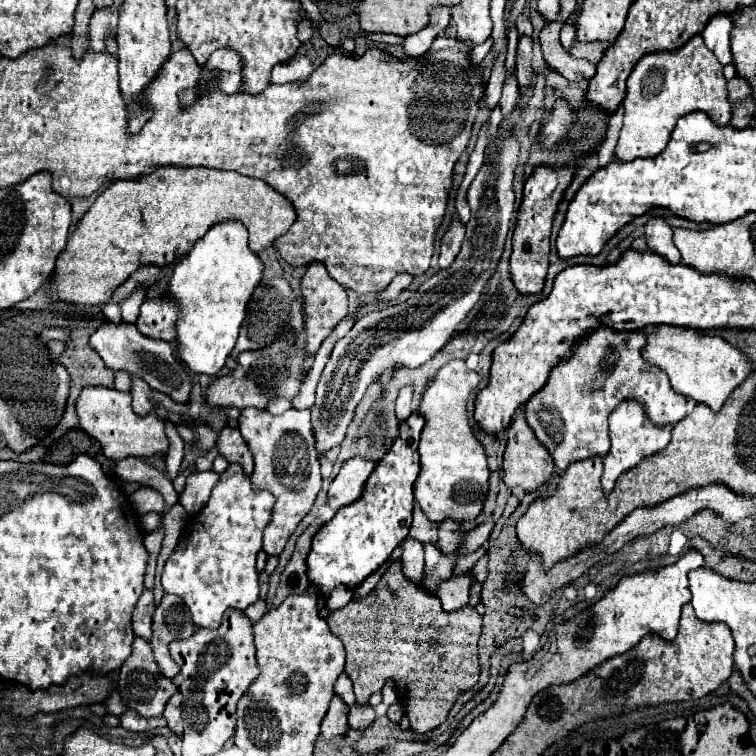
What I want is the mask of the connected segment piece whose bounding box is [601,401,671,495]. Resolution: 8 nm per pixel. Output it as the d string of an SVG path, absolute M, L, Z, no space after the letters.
M621 401L621 405L609 415L609 439L611 439L611 449L609 455L603 457L603 475L601 475L601 487L605 495L613 489L617 477L631 467L639 465L643 459L659 453L671 439L671 425L665 427L655 427L643 413L641 405L635 401Z

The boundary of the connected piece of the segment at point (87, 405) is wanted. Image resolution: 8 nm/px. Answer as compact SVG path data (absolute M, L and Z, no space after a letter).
M87 387L81 391L77 401L77 417L81 429L101 443L105 457L119 461L129 455L133 457L151 457L169 451L169 439L165 435L165 421L157 417L155 411L141 417L135 415L131 407L131 395L119 393L115 389L105 387Z

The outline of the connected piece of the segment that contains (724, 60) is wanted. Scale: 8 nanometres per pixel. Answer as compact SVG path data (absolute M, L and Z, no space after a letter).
M717 13L717 15L713 15L713 19L709 19L705 29L701 31L705 45L715 53L715 57L719 59L721 65L731 63L731 45L729 45L731 29L733 29L733 23L731 23L729 15Z

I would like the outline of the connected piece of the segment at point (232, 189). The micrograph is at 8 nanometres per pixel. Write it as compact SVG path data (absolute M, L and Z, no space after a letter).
M157 167L153 173L143 175L143 177L139 177L139 179L129 179L129 181L121 179L121 181L113 181L113 183L107 187L107 191L101 193L101 195L95 199L95 203L93 203L91 209L81 217L81 221L69 231L69 243L67 243L65 251L61 251L61 259L57 261L57 267L55 267L55 271L53 271L53 275L51 275L51 281L49 281L49 285L47 285L47 295L51 297L51 301L61 303L59 309L63 309L65 305L75 305L75 309L83 309L83 307L107 303L107 301L111 299L113 291L115 291L119 285L123 285L123 283L137 271L137 267L141 267L141 265L151 265L151 263L153 263L153 265L159 265L159 267L167 267L167 265L171 265L171 263L175 263L179 257L183 257L183 255L195 245L197 239L201 239L201 237L209 231L209 227L217 225L219 221L227 221L227 219L241 221L241 223L247 227L247 231L249 231L249 247L253 249L253 253L259 255L259 253L263 253L265 249L269 249L269 247L275 243L275 239L279 239L279 235L283 235L283 233L287 233L287 231L291 229L291 225L295 223L295 207L293 207L293 203L291 203L287 197L281 197L273 187L269 187L269 185L267 185L265 181L261 181L261 179L245 177L245 175L235 173L235 171L219 171L219 169L207 169L207 167L189 167L189 169L187 169L187 167Z

